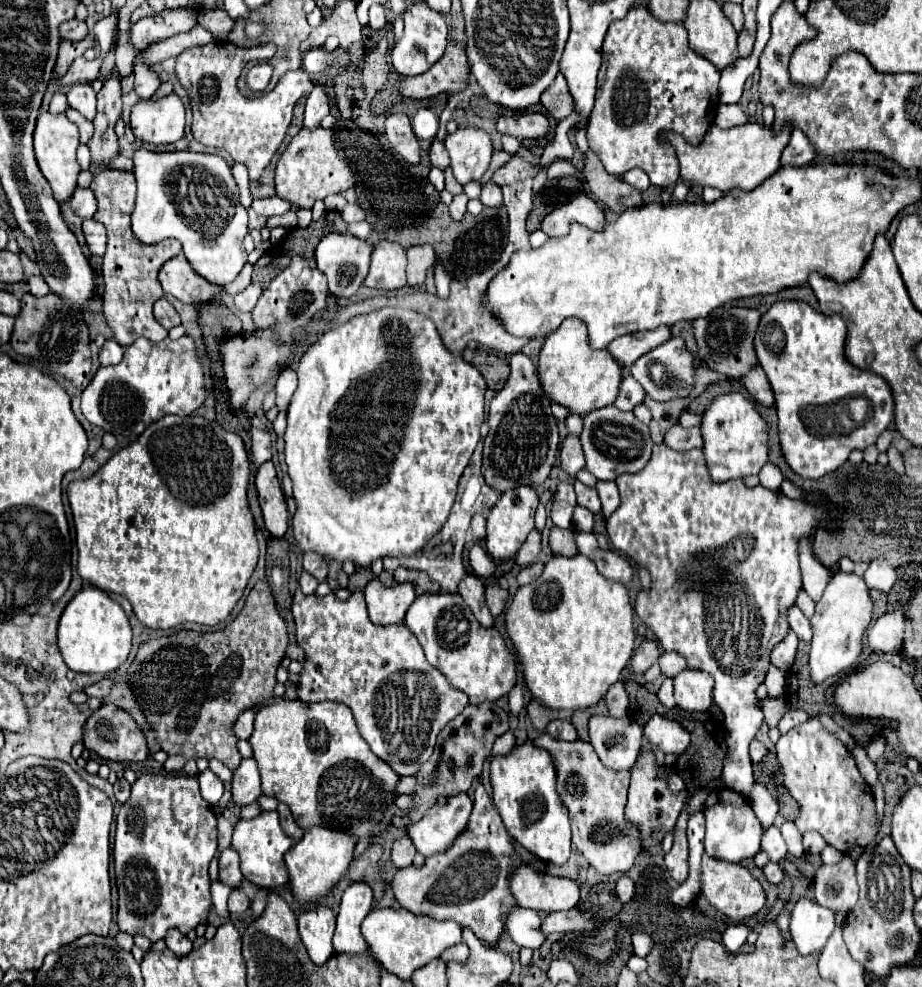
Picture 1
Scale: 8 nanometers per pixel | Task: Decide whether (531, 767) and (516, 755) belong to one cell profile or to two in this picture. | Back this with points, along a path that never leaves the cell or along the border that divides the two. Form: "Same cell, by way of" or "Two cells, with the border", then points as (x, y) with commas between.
Same cell, by way of (527, 758)

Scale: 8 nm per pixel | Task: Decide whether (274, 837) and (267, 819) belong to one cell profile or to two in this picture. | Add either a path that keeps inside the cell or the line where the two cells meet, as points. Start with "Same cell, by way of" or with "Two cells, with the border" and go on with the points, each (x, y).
Same cell, by way of (274, 833)

